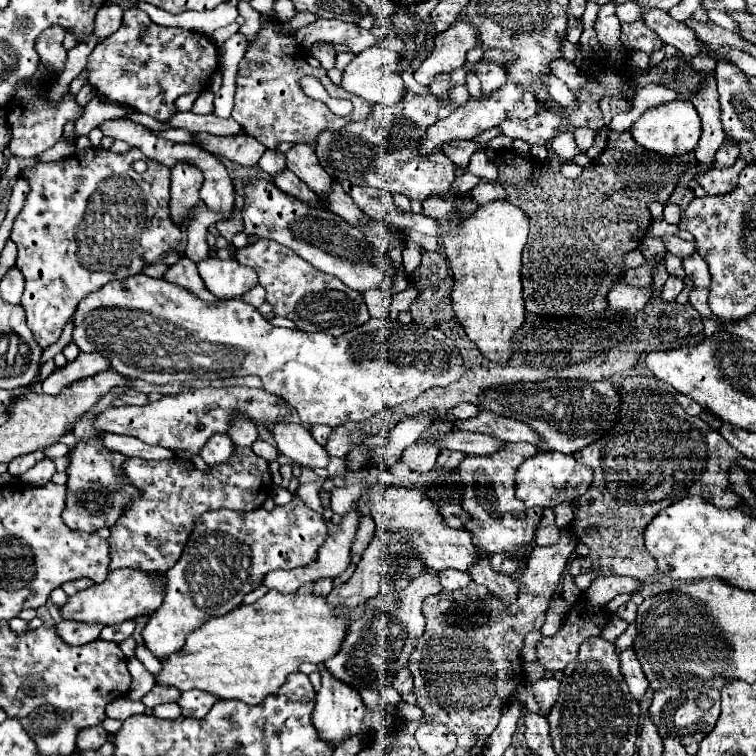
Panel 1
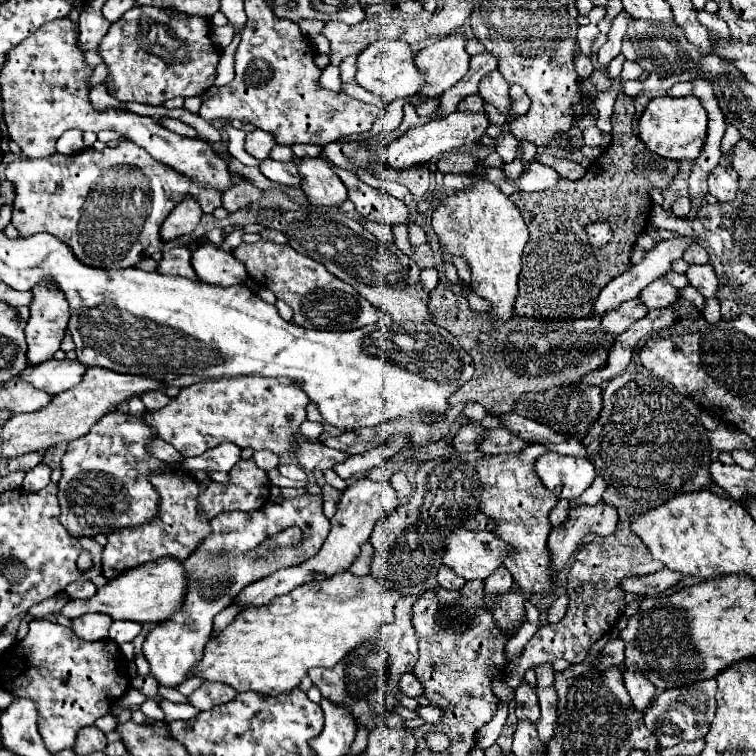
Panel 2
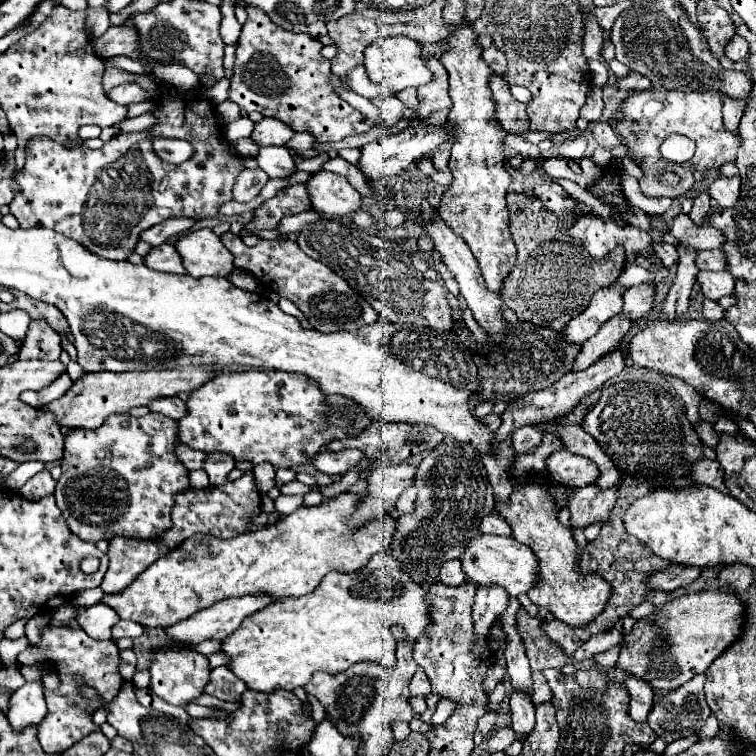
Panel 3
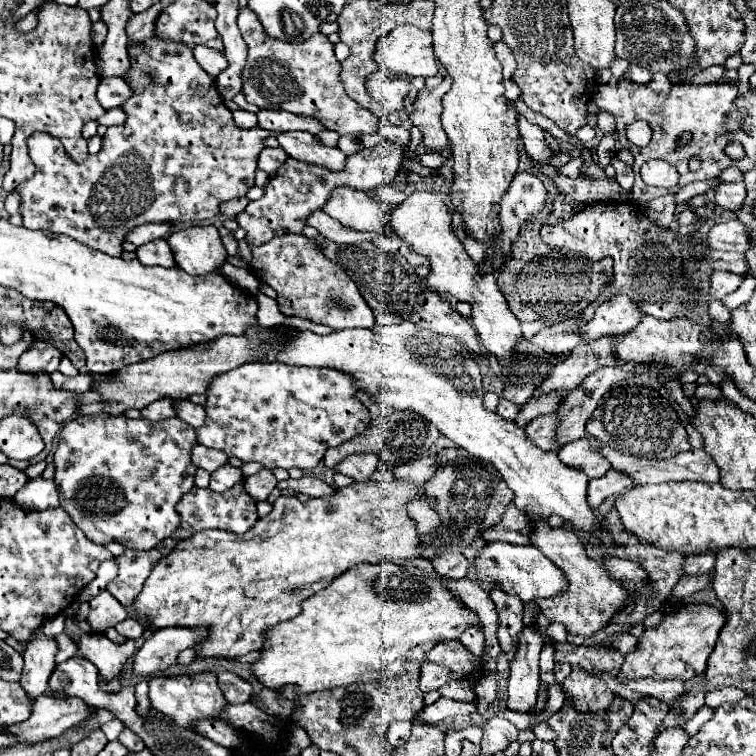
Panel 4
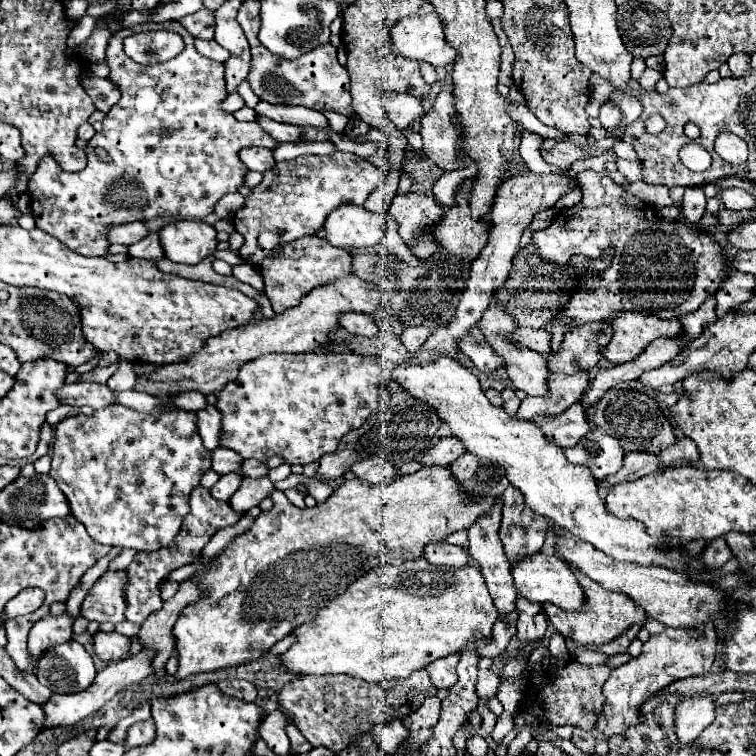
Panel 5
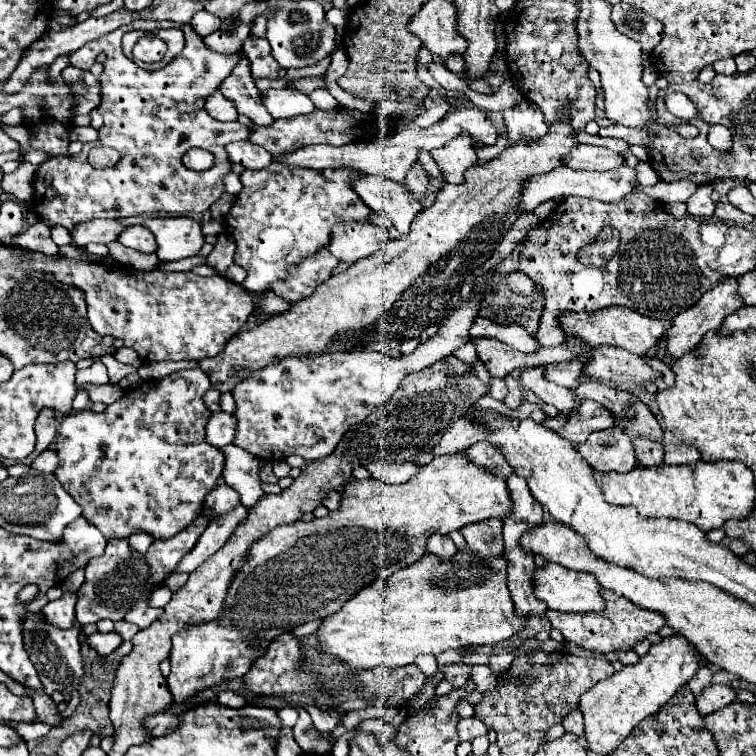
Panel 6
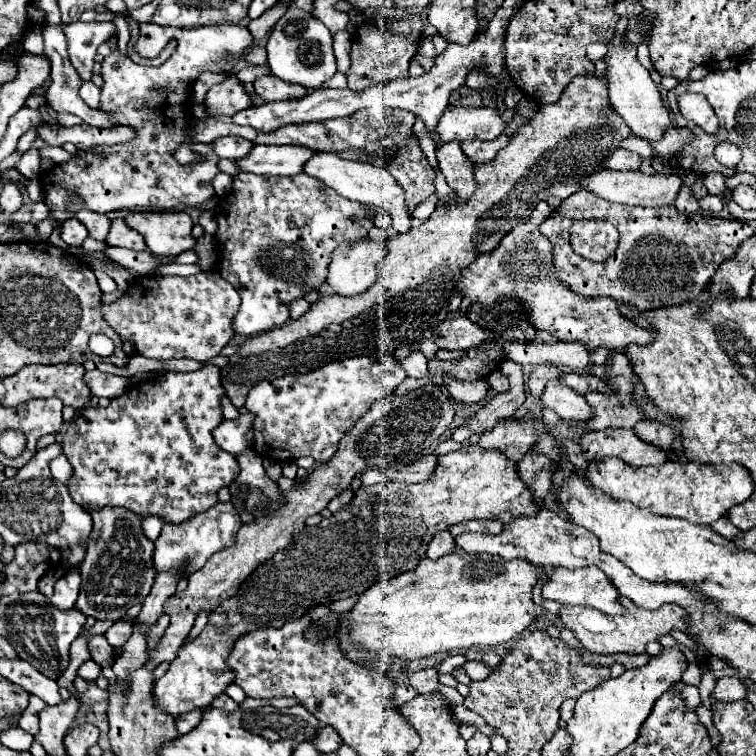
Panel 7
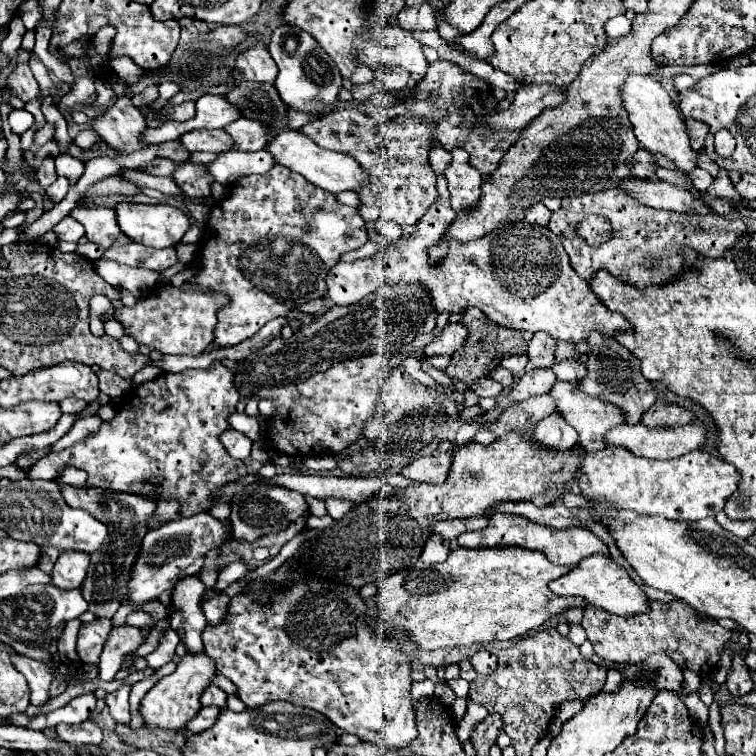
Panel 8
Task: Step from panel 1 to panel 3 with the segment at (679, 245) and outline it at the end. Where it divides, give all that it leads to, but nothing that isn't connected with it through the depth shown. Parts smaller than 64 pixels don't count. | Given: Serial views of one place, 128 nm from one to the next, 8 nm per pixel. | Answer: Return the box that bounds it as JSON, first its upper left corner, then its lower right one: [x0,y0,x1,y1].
[696,250,726,270]

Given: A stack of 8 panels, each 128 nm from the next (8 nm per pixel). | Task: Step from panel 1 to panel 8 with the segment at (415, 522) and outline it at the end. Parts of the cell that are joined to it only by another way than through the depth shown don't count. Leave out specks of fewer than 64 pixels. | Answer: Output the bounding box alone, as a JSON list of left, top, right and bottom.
[550,552,650,616]

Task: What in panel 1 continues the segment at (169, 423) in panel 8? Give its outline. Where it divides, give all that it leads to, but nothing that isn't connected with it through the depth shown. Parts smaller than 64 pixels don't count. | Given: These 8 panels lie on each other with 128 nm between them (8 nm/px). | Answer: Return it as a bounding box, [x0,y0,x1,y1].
[62,436,142,532]

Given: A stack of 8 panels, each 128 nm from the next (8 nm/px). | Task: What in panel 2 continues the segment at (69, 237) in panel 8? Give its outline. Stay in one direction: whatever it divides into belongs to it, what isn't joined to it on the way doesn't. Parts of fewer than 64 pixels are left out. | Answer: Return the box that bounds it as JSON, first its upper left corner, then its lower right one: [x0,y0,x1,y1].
[160,198,202,242]

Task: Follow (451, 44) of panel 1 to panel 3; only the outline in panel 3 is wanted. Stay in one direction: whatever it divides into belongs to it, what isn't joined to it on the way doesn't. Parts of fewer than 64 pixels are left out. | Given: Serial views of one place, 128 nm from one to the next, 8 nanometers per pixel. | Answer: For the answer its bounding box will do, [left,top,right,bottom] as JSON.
[418,56,452,118]

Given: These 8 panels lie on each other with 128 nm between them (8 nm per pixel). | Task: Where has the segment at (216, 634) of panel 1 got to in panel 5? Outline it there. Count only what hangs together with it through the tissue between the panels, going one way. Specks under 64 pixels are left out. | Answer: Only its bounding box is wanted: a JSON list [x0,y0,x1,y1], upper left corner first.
[282,556,498,682]

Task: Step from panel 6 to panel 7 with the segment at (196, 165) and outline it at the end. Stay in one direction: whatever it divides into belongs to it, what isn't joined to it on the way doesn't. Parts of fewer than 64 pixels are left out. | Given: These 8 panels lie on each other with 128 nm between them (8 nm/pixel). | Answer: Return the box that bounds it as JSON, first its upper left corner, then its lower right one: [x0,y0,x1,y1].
[172,106,436,216]

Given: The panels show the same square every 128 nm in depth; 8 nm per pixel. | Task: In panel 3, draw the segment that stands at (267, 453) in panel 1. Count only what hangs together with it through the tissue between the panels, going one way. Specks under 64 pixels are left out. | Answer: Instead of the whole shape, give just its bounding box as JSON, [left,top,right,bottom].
[252,464,276,494]

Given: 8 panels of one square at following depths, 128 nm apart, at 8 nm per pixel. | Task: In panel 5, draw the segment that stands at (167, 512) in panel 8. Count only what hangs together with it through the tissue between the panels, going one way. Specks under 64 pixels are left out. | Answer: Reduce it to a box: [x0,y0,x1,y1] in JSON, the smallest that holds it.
[110,548,138,570]

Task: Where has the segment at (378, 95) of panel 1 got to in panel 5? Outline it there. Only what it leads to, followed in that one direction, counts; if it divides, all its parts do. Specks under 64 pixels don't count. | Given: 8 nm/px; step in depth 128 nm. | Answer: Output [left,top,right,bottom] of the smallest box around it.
[392,12,456,66]

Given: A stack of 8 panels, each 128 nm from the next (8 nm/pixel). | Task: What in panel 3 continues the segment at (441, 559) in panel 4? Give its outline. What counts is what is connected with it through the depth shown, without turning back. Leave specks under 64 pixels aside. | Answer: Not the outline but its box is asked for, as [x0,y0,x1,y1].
[440,558,466,586]

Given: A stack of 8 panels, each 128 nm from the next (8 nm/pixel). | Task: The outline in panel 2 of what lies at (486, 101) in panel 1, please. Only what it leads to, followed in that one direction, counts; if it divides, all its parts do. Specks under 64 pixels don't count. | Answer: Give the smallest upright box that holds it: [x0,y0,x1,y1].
[380,86,530,170]

